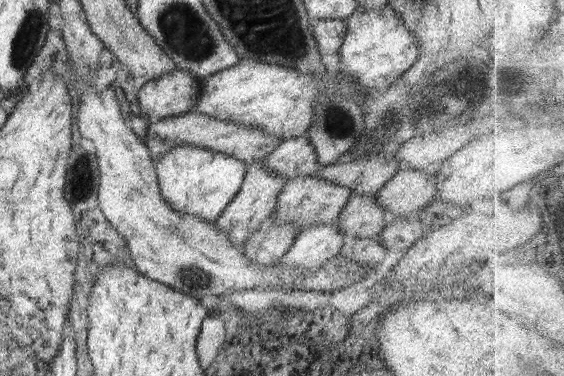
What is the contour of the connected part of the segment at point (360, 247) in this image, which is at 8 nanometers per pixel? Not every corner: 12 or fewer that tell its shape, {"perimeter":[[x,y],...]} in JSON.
{"perimeter":[[381,234],[345,235],[339,254],[355,263],[377,264],[389,251]]}

